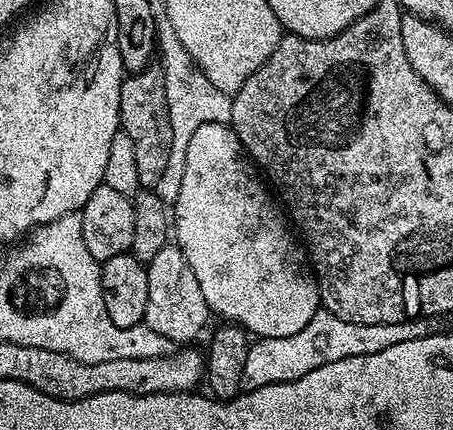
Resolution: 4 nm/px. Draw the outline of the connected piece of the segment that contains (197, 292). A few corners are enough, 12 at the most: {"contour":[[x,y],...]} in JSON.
{"contour":[[179,247],[146,266],[143,326],[174,345],[210,320],[198,277]]}

